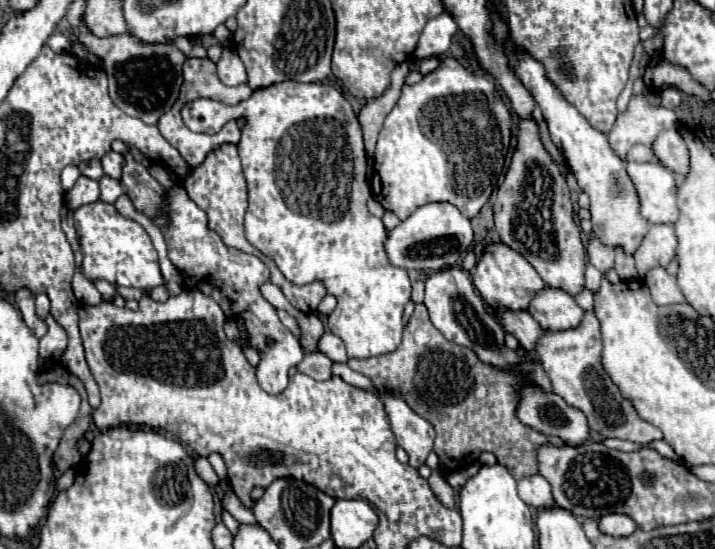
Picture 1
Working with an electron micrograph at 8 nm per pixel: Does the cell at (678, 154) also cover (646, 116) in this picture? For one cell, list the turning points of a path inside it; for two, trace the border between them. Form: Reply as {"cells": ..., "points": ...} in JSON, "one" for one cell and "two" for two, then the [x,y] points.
{"cells":"two","points":[[651,147],[653,145],[653,142],[656,141],[656,139],[658,138],[658,135],[660,133],[663,133],[665,130],[677,128]]}

